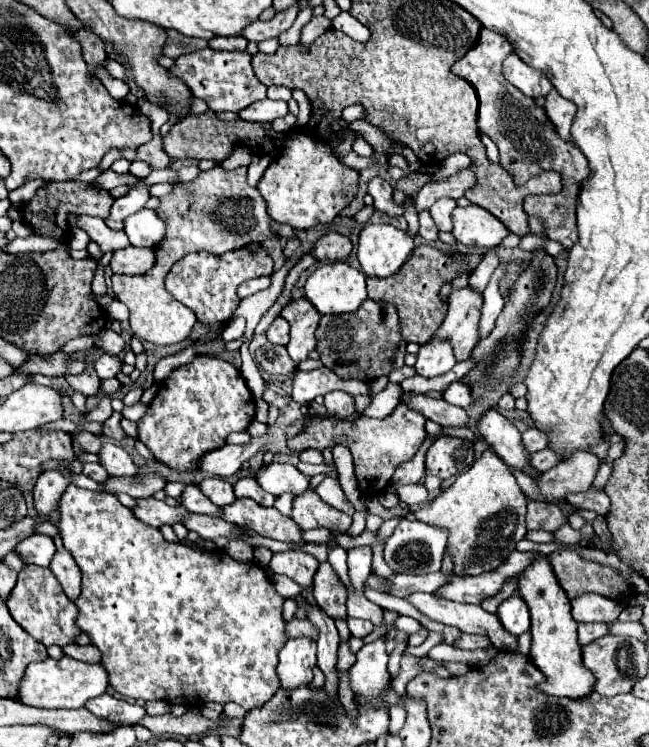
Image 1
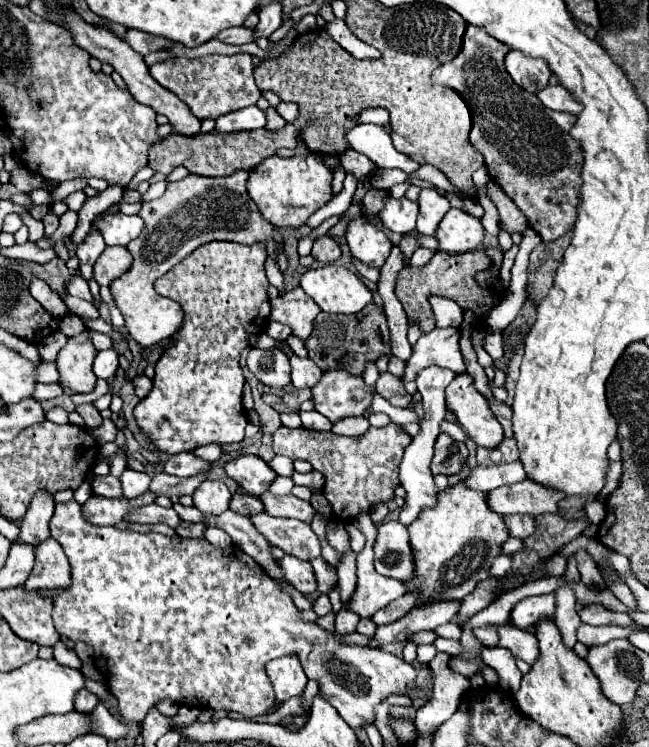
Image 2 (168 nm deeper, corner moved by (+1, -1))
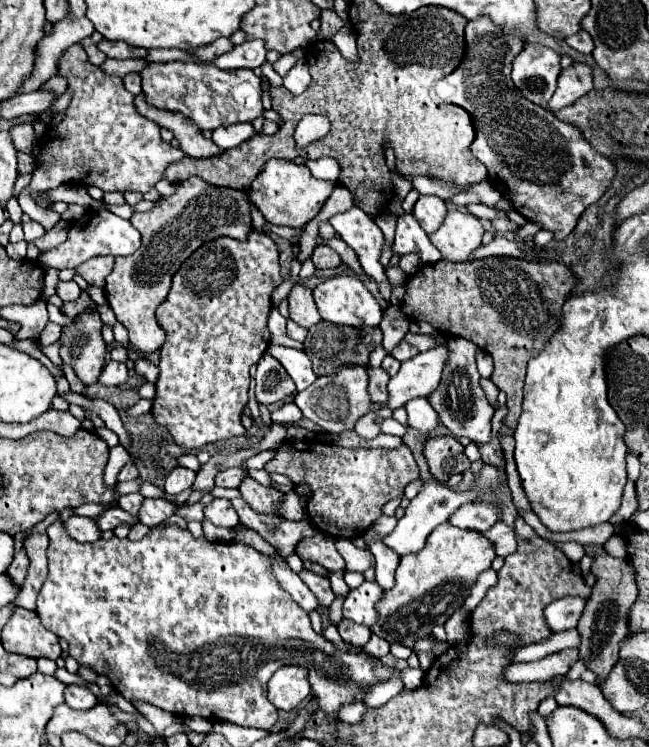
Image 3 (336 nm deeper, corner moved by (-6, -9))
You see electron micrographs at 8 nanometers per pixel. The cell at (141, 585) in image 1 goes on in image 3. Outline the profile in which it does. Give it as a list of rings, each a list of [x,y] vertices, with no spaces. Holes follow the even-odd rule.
[[[55,521],[53,525],[49,525],[47,529],[47,537],[49,537],[49,549],[47,549],[47,561],[49,561],[49,575],[43,583],[43,589],[37,597],[37,615],[43,623],[45,629],[49,629],[51,633],[55,633],[57,637],[63,637],[69,643],[69,655],[75,657],[83,667],[89,667],[91,671],[95,671],[97,675],[105,675],[113,689],[121,695],[125,695],[125,699],[133,701],[133,699],[141,699],[147,701],[163,711],[169,711],[173,715],[179,717],[191,717],[191,715],[199,715],[205,719],[215,719],[215,721],[231,721],[237,725],[245,725],[245,727],[255,727],[255,729],[265,729],[269,731],[275,721],[277,721],[277,709],[269,703],[267,699],[267,681],[271,679],[271,675],[283,667],[283,665],[301,665],[309,671],[311,679],[317,679],[317,699],[319,699],[319,707],[337,717],[339,707],[343,703],[351,703],[351,701],[361,701],[365,695],[365,689],[375,683],[377,679],[373,677],[373,665],[371,665],[371,657],[361,653],[343,653],[337,651],[333,647],[331,641],[327,641],[325,637],[317,635],[311,629],[311,619],[307,615],[307,611],[303,611],[293,599],[291,595],[279,585],[279,581],[275,579],[273,571],[271,571],[271,561],[267,555],[259,553],[257,549],[241,543],[241,541],[229,541],[229,543],[211,543],[205,537],[193,537],[189,533],[189,529],[181,529],[179,525],[171,523],[171,525],[163,525],[163,527],[155,527],[149,531],[149,535],[143,541],[129,541],[129,539],[99,539],[93,543],[75,543],[73,539],[67,539],[67,535],[63,535],[63,523]],[[173,669],[185,669],[185,677],[177,677],[173,673]],[[195,669],[229,669],[229,685],[221,685],[221,687],[213,687],[213,689],[201,689],[203,681],[199,677],[197,681],[197,673]]]

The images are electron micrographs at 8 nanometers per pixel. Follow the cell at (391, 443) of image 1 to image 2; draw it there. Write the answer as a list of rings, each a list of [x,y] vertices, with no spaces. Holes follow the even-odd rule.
[[[396,423],[386,427],[370,427],[360,437],[342,437],[332,431],[314,431],[306,427],[290,429],[280,425],[274,431],[274,453],[288,455],[290,459],[310,461],[312,467],[324,473],[324,497],[328,499],[336,519],[352,519],[360,511],[370,511],[372,505],[380,501],[390,501],[398,481],[398,465],[402,461],[404,449],[412,443],[412,437]]]

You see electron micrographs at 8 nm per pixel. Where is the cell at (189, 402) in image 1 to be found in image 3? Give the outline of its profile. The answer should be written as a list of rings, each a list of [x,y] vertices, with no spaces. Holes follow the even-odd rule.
[[[255,229],[249,231],[245,241],[217,237],[215,241],[203,243],[199,251],[195,251],[173,275],[171,291],[155,313],[167,339],[161,347],[161,373],[155,383],[157,397],[153,399],[151,413],[159,425],[169,429],[177,445],[195,449],[203,447],[205,443],[231,439],[245,433],[239,415],[247,403],[249,367],[261,359],[271,343],[267,317],[271,311],[271,293],[281,281],[277,245],[269,239],[269,235]]]

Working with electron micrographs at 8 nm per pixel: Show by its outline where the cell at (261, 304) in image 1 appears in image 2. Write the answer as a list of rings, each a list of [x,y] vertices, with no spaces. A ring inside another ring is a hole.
[[[324,235],[324,237],[318,237],[318,239],[314,241],[312,257],[314,257],[318,263],[334,263],[340,255],[342,255],[340,245],[338,245],[332,237]]]

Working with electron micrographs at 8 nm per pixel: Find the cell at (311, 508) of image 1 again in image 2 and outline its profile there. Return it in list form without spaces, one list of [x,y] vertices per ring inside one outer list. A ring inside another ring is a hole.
[[[266,493],[260,497],[266,505],[268,515],[274,517],[288,517],[288,519],[300,519],[304,523],[310,523],[314,517],[314,509],[308,501],[302,501],[294,495],[286,495],[286,497],[274,497],[272,493]]]

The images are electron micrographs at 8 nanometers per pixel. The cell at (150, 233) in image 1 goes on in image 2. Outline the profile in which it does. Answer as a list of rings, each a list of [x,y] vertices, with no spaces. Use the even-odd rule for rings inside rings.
[[[104,215],[104,219],[92,223],[92,229],[98,229],[104,235],[106,245],[128,245],[144,231],[144,221],[138,215]]]

